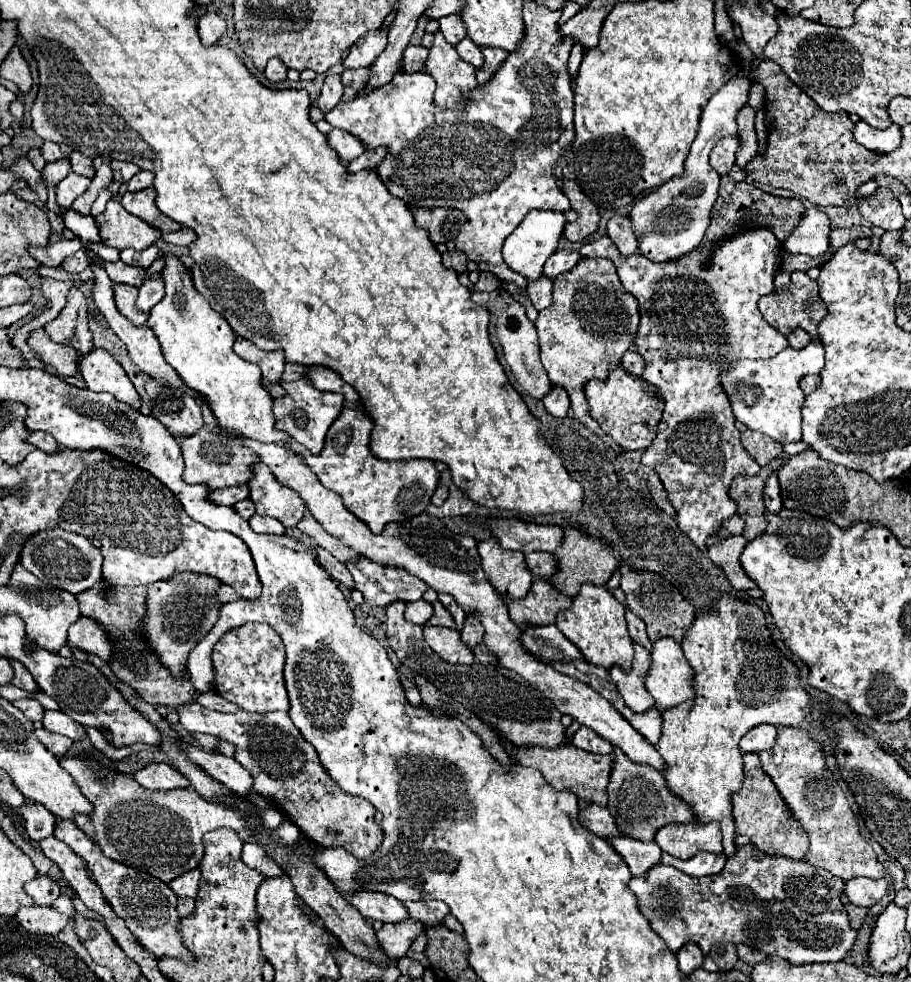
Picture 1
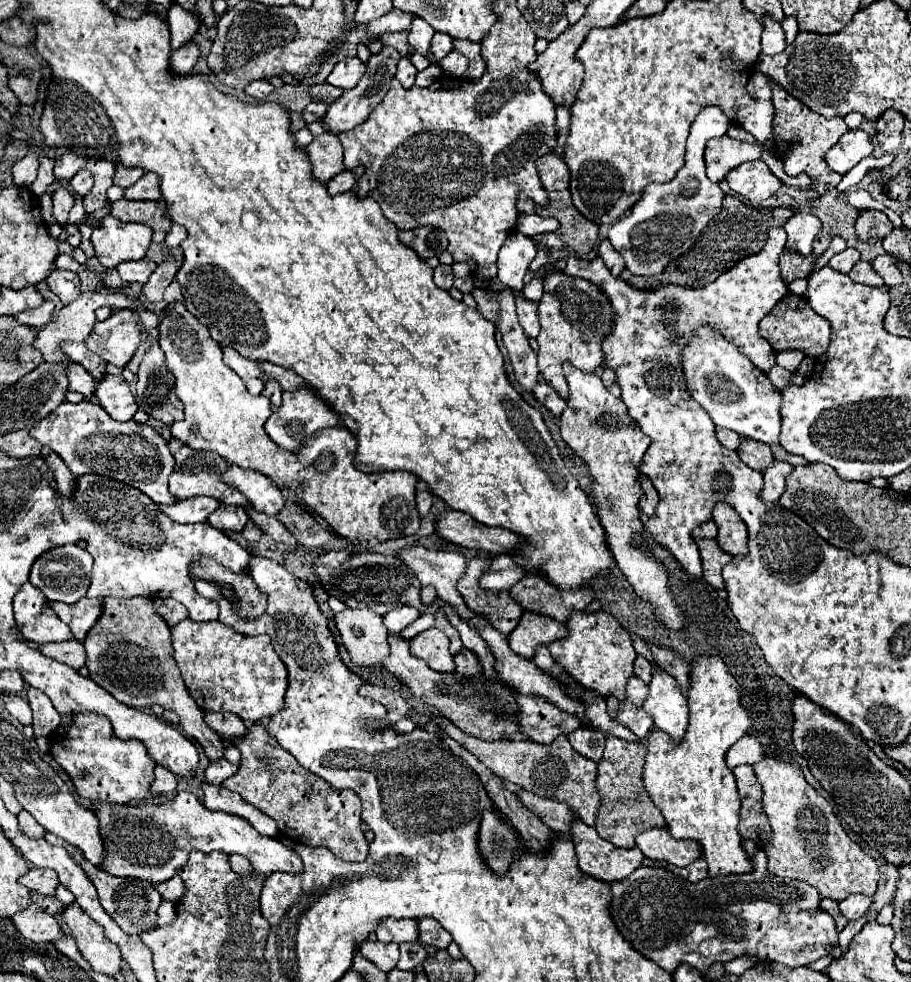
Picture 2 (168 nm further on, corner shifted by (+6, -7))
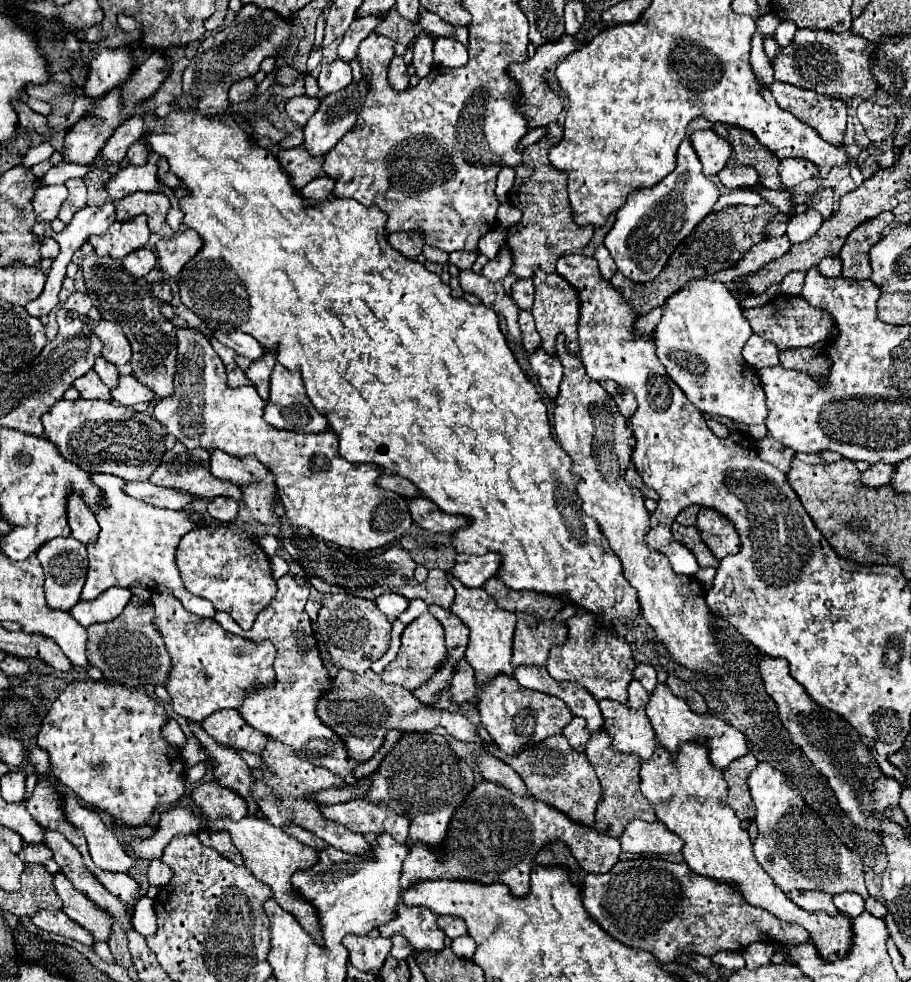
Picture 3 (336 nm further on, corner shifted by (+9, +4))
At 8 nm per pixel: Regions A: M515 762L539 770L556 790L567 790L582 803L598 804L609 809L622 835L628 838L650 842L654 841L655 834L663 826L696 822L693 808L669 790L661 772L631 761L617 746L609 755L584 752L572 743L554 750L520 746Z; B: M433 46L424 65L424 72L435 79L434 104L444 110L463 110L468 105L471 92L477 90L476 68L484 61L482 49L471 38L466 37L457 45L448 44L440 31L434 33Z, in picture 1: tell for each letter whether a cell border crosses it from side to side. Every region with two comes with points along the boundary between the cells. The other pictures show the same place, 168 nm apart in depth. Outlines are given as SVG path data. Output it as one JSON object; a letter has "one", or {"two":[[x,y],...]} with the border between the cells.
{"A":{"two":[[612,754],[614,760],[605,788],[608,798],[606,806]]},"B":{"two":[[455,45],[456,52],[475,68]]}}

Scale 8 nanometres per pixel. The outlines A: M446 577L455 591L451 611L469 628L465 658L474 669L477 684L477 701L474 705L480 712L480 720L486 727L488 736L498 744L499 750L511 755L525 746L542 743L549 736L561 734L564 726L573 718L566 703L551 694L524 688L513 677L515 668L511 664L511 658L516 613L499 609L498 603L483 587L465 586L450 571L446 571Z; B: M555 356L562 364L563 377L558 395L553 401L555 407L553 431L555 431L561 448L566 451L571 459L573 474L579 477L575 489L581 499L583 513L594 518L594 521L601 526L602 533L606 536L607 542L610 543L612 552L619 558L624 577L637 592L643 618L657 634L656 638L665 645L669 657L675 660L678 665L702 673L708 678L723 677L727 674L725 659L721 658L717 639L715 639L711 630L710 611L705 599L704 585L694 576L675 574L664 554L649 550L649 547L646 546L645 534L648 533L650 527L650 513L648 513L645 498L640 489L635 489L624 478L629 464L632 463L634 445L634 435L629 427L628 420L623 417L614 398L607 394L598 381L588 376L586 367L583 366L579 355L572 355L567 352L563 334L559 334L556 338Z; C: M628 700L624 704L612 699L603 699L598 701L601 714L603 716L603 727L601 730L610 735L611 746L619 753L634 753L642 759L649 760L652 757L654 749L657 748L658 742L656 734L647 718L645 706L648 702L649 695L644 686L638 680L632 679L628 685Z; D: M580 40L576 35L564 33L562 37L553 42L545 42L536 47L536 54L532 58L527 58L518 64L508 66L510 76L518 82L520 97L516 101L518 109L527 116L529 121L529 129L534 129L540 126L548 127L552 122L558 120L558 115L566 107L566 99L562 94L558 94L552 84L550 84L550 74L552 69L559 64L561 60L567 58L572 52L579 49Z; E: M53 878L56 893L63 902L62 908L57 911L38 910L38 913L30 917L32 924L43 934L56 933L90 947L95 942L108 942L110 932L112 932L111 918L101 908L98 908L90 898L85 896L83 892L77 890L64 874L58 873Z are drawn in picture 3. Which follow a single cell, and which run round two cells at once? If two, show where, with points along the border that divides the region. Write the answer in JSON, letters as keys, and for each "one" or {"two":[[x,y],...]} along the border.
{"A":{"two":[[512,675],[498,672],[477,685]]},"B":"one","C":"one","D":"one","E":{"two":[[61,910],[81,925],[94,942]]}}

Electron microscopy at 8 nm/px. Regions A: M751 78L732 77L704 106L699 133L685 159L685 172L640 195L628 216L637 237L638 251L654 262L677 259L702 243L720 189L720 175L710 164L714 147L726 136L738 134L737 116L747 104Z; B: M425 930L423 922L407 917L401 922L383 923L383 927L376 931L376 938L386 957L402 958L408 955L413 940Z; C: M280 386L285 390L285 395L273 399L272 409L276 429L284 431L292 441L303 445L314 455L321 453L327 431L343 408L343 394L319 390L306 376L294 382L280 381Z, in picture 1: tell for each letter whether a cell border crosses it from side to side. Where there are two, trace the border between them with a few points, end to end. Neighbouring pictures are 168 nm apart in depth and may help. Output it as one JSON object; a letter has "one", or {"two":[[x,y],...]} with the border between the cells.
{"A":"one","B":"one","C":"one"}

